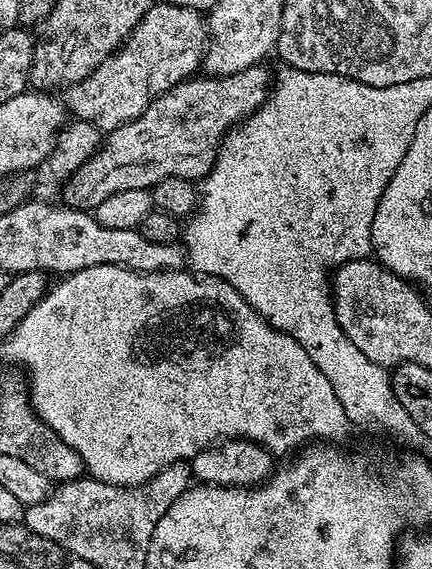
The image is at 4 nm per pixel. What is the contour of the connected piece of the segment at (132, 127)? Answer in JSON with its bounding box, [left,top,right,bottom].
[64,66,271,210]

